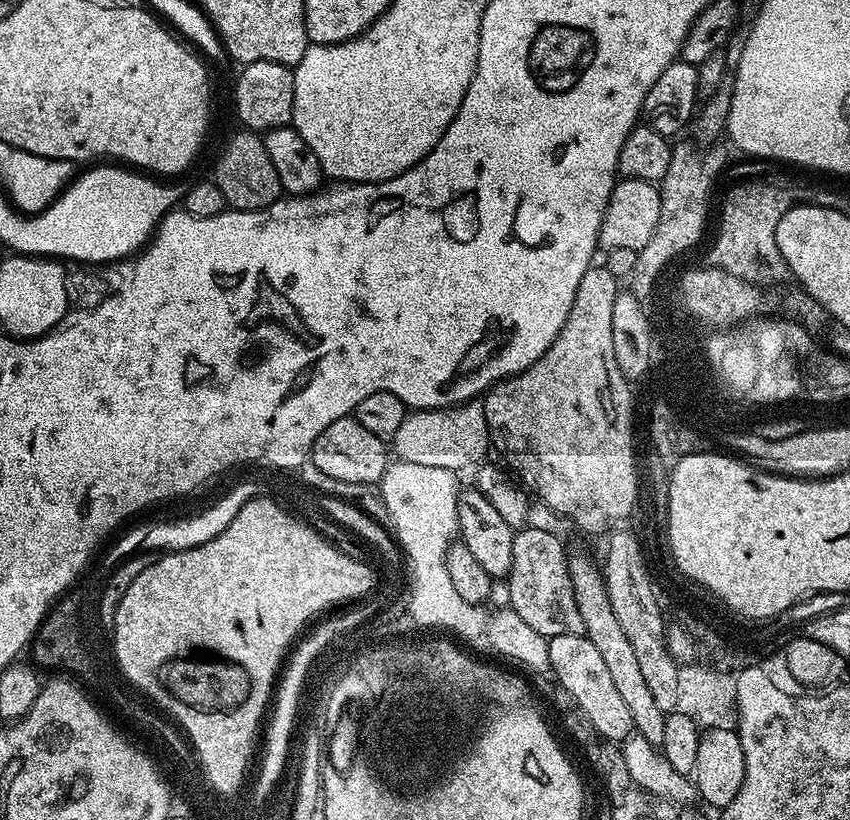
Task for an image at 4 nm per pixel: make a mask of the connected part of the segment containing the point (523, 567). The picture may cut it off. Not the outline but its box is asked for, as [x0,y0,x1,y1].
[506,527,584,638]

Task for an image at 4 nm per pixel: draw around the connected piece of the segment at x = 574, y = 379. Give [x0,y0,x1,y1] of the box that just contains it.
[482,266,633,532]

